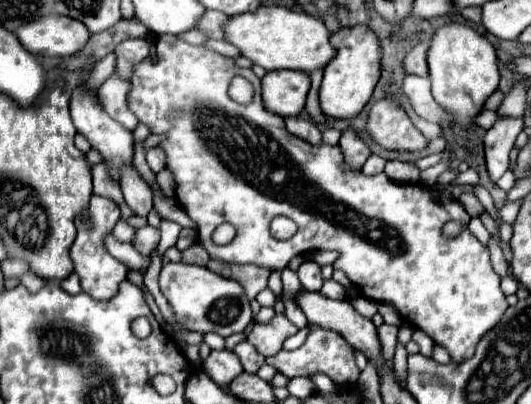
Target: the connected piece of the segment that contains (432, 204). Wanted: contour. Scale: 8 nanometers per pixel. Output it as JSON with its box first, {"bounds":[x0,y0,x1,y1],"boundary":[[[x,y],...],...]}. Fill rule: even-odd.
{"bounds":[128,34,508,362],"boundary":[[[172,34],[156,36],[156,62],[148,56],[134,66],[128,106],[138,122],[150,128],[150,134],[166,136],[158,146],[164,150],[166,168],[174,176],[176,200],[198,224],[198,242],[212,260],[282,270],[290,258],[302,252],[336,250],[336,268],[342,270],[356,288],[364,288],[366,298],[394,304],[406,324],[428,332],[434,342],[450,352],[454,362],[470,358],[482,334],[506,312],[508,302],[500,290],[500,276],[490,266],[490,252],[468,230],[470,214],[458,200],[440,198],[432,188],[420,182],[398,184],[388,180],[386,174],[372,178],[362,176],[344,166],[338,146],[312,146],[290,132],[286,134],[284,120],[262,106],[260,78],[252,70],[238,68],[234,58],[222,56],[206,46],[192,46]],[[234,76],[244,76],[252,82],[254,98],[250,104],[238,104],[228,96],[228,86]],[[276,216],[292,218],[298,224],[298,232],[288,240],[274,240],[270,222]],[[450,220],[462,224],[462,232],[456,238],[442,232],[444,224]],[[224,222],[236,228],[236,236],[230,244],[216,246],[210,236],[214,228]]]}

